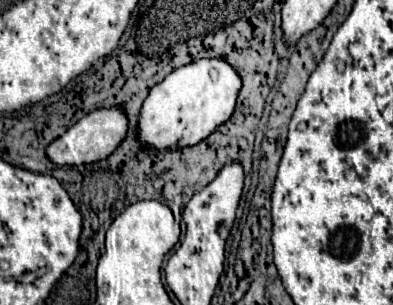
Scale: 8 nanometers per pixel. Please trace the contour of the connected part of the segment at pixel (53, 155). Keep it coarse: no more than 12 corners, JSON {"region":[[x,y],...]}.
{"region":[[120,106],[80,118],[48,146],[58,166],[98,162],[128,132]]}

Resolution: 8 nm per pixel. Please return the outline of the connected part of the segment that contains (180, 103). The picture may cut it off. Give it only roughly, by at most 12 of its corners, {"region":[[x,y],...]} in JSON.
{"region":[[222,58],[176,68],[144,100],[140,142],[176,150],[232,116]]}

